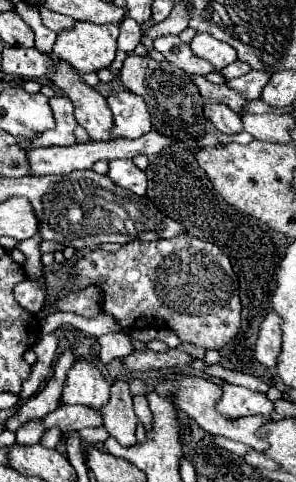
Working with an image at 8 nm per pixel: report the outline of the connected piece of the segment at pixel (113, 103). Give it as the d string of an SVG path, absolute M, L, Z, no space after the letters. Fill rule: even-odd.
M129 90L111 94L107 98L107 106L113 114L113 128L111 128L113 138L133 140L153 130L147 106L143 98L139 98L137 94L131 94Z

